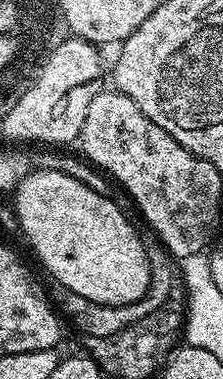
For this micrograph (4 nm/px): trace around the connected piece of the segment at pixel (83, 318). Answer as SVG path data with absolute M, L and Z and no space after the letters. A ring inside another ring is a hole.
M145 223L140 224L137 229L139 240L146 251L146 259L150 265L150 289L148 294L129 305L119 306L105 306L100 303L90 302L88 299L81 297L80 294L74 293L73 290L68 289L61 282L50 280L48 282L49 289L47 288L47 295L50 302L54 305L55 309L60 313L60 316L67 322L67 320L74 325L84 334L86 338L91 337L109 337L113 333L119 333L121 329L128 328L129 325L135 324L137 320L147 317L149 313L157 311L164 306L170 295L172 281L175 278L173 272L173 265L175 265L171 253L167 250L159 236L151 227ZM149 237L149 245L147 239Z

